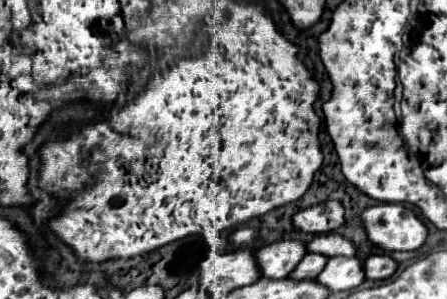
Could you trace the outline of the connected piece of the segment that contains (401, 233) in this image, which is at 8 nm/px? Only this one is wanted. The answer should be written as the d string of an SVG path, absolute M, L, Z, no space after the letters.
M374 205L362 213L368 239L386 251L414 251L426 237L426 225L404 205Z

